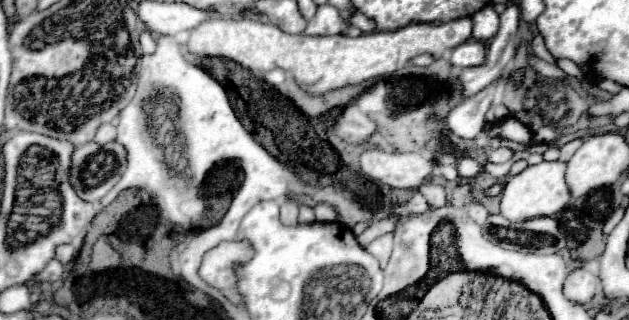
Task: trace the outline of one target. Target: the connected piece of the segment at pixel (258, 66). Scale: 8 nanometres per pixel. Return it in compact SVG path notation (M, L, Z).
M208 18L190 32L188 50L196 56L222 56L238 62L254 74L264 74L272 68L282 68L294 74L304 92L322 94L346 84L360 84L372 78L392 76L404 68L418 54L432 54L440 58L444 50L452 50L472 36L472 20L458 18L446 24L408 24L392 32L372 32L358 38L350 36L304 36L286 34L276 24L262 24L256 20Z

